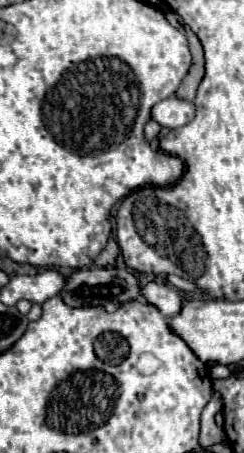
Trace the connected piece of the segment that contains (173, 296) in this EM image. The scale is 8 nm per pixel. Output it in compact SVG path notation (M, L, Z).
M151 281L151 283L143 285L143 287L145 287L145 291L141 291L143 297L151 305L155 305L165 317L171 319L171 317L181 313L185 299L181 297L181 293L175 287L165 285L165 283L157 283L157 281Z

